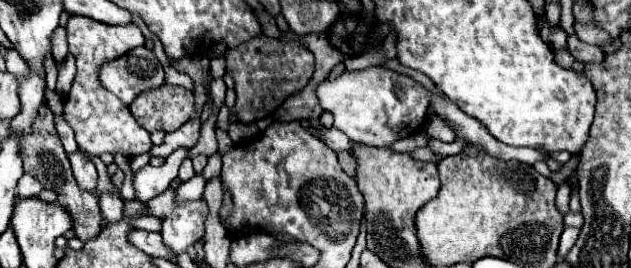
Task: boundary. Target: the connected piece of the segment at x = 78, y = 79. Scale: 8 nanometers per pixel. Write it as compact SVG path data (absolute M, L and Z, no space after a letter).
M70 16L68 24L68 44L70 54L76 58L76 76L72 80L72 88L68 96L64 96L64 120L76 134L76 142L88 154L100 156L104 152L110 154L124 154L126 158L134 158L138 154L150 152L152 140L144 128L138 128L138 122L130 114L128 106L122 104L112 92L108 92L102 82L98 80L98 68L118 56L126 54L128 50L142 46L144 36L136 24L128 26L110 26L86 16Z

